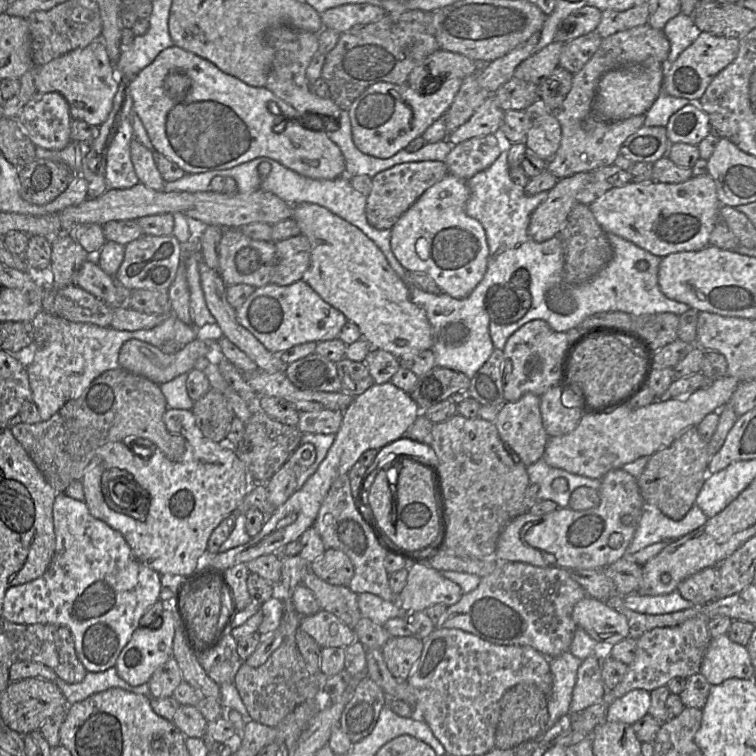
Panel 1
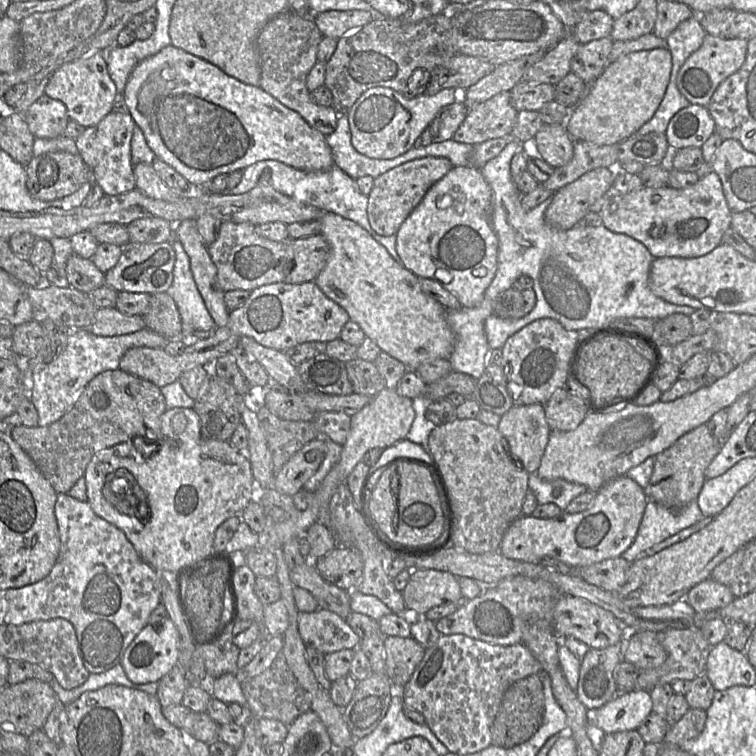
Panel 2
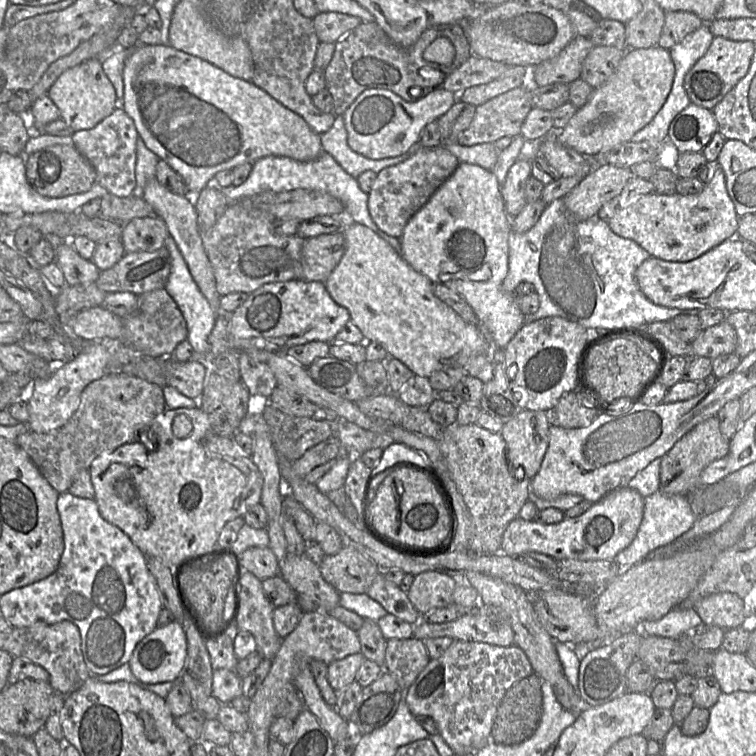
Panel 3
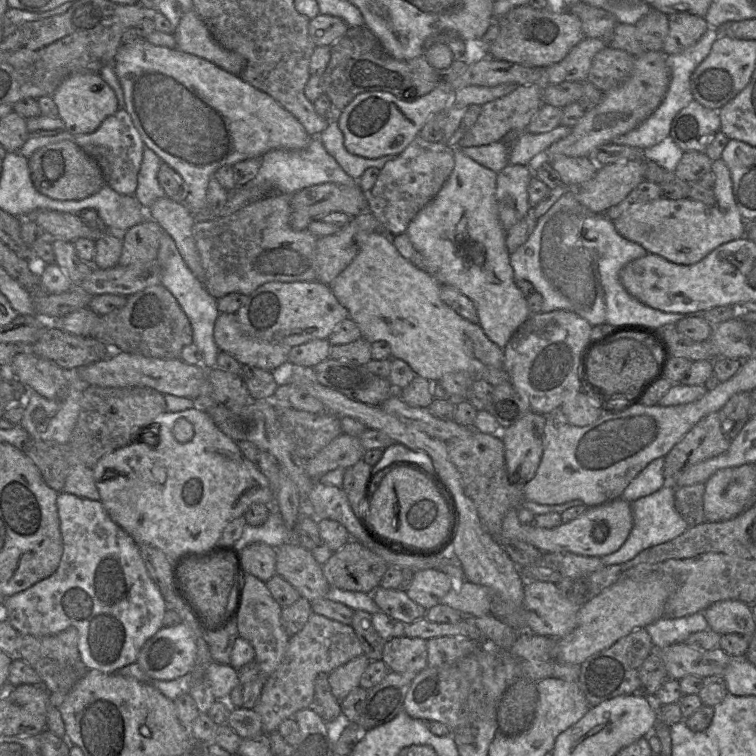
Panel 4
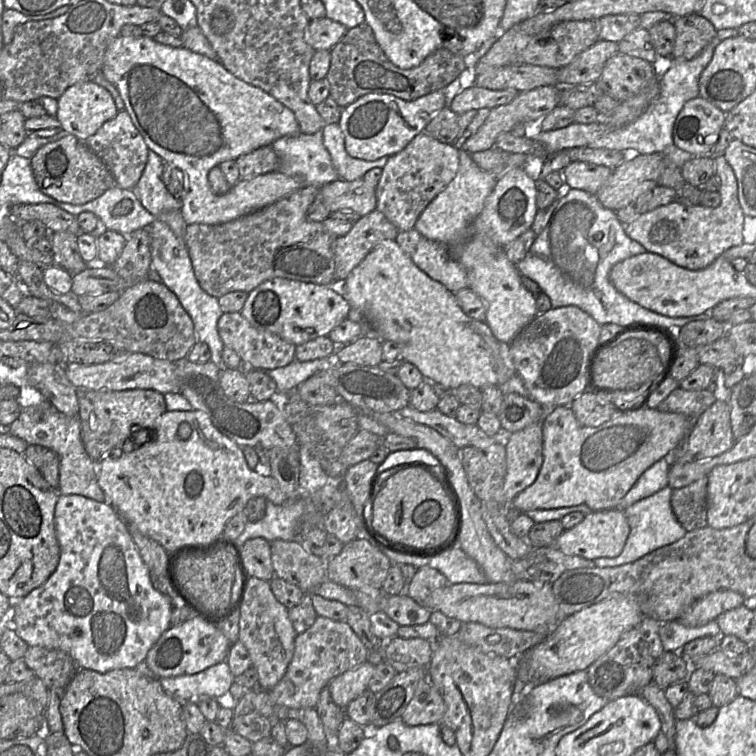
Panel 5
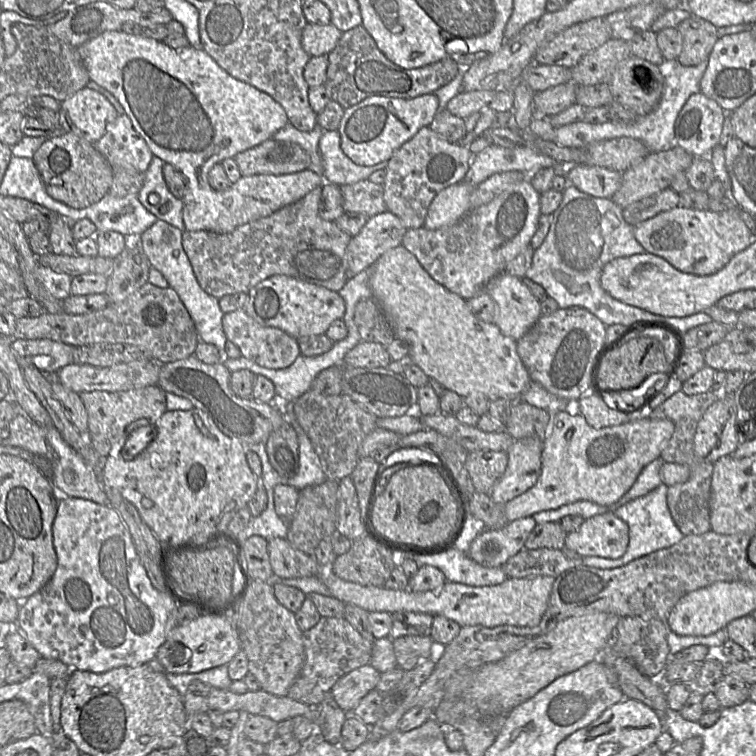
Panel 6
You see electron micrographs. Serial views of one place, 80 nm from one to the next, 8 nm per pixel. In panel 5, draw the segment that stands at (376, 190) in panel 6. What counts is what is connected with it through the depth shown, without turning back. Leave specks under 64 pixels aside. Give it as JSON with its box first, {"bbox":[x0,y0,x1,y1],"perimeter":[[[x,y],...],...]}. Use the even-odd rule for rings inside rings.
{"bbox":[319,180,377,216],"perimeter":[[[336,180],[319,187],[325,205],[331,213],[353,211],[360,216],[376,210],[377,198],[375,188],[364,180]]]}

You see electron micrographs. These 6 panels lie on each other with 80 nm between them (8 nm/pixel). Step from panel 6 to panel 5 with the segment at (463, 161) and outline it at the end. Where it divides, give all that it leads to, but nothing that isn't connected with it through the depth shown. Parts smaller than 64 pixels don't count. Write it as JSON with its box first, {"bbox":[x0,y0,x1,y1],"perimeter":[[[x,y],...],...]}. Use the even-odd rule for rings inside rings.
{"bbox":[375,132,458,232],"perimeter":[[[425,132],[419,133],[403,150],[391,156],[382,168],[375,188],[376,210],[383,213],[399,232],[413,229],[427,205],[454,179],[458,168],[458,148],[442,143]]]}

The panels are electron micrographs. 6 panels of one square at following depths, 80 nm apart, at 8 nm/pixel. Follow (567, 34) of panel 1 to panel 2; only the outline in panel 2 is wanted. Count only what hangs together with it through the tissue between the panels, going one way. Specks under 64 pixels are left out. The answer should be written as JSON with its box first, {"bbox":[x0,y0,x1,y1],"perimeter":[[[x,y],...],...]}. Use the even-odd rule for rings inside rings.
{"bbox":[568,10,614,44],"perimeter":[[[585,10],[581,20],[568,34],[572,34],[580,44],[610,37],[614,18],[603,10]]]}

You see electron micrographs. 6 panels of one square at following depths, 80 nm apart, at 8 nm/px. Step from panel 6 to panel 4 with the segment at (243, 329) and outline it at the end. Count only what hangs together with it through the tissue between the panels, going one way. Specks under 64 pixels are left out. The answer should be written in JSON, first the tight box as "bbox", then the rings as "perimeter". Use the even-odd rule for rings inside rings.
{"bbox":[214,313,290,371],"perimeter":[[[220,313],[214,325],[220,351],[234,356],[243,366],[274,371],[288,361],[290,348],[251,338],[243,333],[236,313]]]}

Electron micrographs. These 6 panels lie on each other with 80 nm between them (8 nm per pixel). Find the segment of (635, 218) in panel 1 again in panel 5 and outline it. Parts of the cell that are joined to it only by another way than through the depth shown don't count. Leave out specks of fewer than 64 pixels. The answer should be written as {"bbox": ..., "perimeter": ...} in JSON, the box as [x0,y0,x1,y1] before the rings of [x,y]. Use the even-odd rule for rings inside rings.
{"bbox":[626,155,745,270],"perimeter":[[[724,155],[713,157],[713,162],[715,175],[720,179],[718,192],[721,203],[718,207],[706,207],[701,204],[686,206],[673,201],[646,212],[633,222],[626,224],[626,234],[648,252],[663,256],[672,263],[689,270],[703,269],[729,248],[742,245],[745,214],[738,201],[735,174]]]}

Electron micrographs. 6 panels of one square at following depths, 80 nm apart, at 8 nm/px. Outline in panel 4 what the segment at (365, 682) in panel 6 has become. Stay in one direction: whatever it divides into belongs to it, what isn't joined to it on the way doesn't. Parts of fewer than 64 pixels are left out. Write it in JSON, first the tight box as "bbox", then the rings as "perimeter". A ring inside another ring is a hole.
{"bbox":[328,655,370,701],"perimeter":[[[360,655],[328,674],[332,693],[339,701],[360,686],[361,677],[370,662],[365,655]]]}

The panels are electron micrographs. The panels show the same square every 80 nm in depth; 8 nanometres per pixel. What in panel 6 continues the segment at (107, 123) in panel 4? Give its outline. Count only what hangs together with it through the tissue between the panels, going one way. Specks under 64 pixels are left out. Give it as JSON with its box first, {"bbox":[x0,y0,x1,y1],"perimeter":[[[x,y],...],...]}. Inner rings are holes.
{"bbox":[94,114,153,173],"perimeter":[[[127,114],[109,123],[104,135],[94,144],[112,168],[145,173],[153,154],[144,138],[134,129]]]}

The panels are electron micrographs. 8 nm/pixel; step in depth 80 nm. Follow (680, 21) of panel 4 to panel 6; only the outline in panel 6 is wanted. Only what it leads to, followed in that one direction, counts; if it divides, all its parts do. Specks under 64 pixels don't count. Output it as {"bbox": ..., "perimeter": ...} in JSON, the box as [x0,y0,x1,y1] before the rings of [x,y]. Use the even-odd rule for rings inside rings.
{"bbox":[677,14,719,66],"perimeter":[[[692,14],[677,27],[682,36],[682,49],[677,58],[684,66],[695,66],[707,60],[719,39],[718,27]]]}

